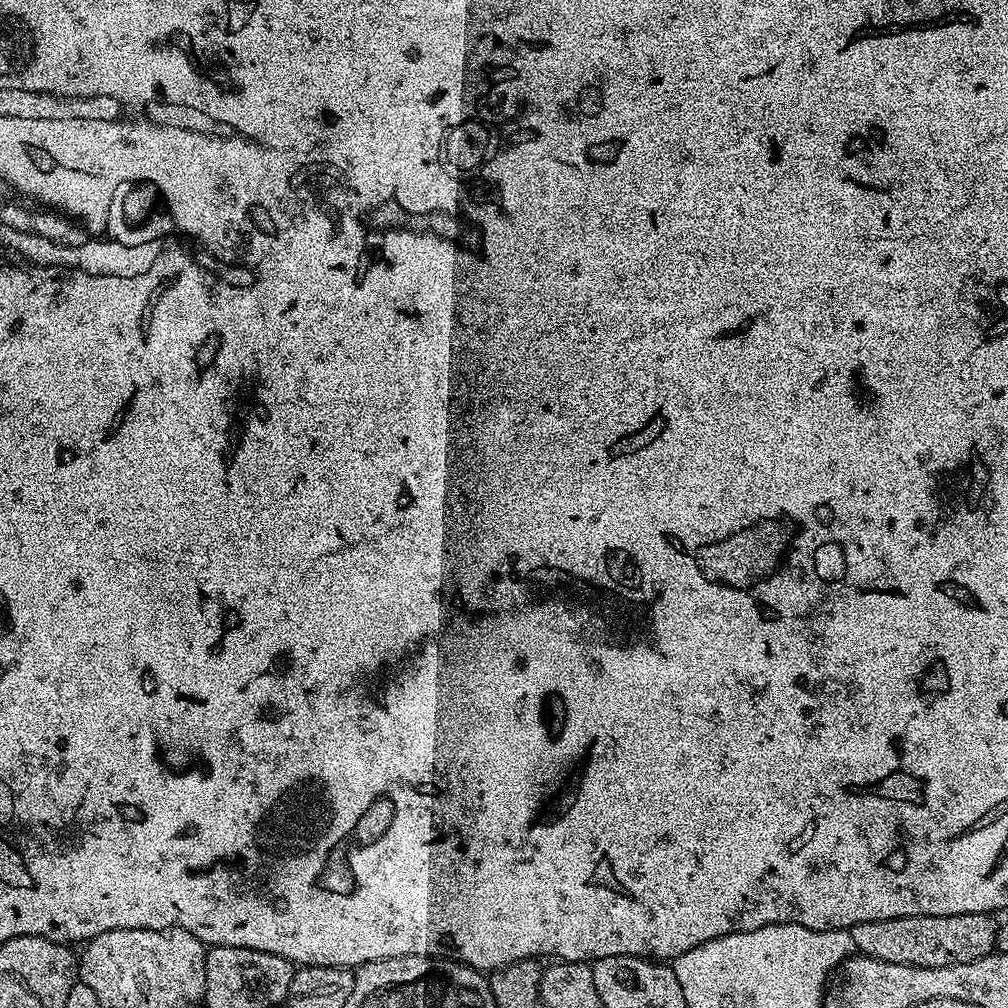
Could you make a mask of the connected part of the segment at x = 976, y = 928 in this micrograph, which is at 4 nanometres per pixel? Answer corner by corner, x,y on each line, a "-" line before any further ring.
987,912
978,914
950,914
949,916
903,916
878,922
862,922
852,927
852,946
859,955
878,958
882,962
898,962
902,966
954,966
974,962
993,955
996,946
997,921

